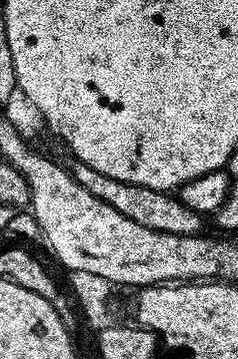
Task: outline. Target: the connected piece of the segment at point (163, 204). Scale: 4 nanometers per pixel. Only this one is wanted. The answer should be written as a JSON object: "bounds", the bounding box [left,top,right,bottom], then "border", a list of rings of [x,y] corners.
{"bounds":[70,160,205,235],"border":[[[73,160],[70,172],[73,179],[86,187],[90,195],[102,199],[102,203],[110,203],[114,211],[126,215],[126,219],[134,219],[141,227],[150,227],[150,231],[166,231],[166,235],[200,235],[205,232],[205,218],[198,211],[190,211],[186,203],[180,201],[179,196],[163,189],[138,187],[138,183],[122,183],[122,179],[110,179],[110,175],[102,175],[102,171],[94,171],[86,163]]]}

